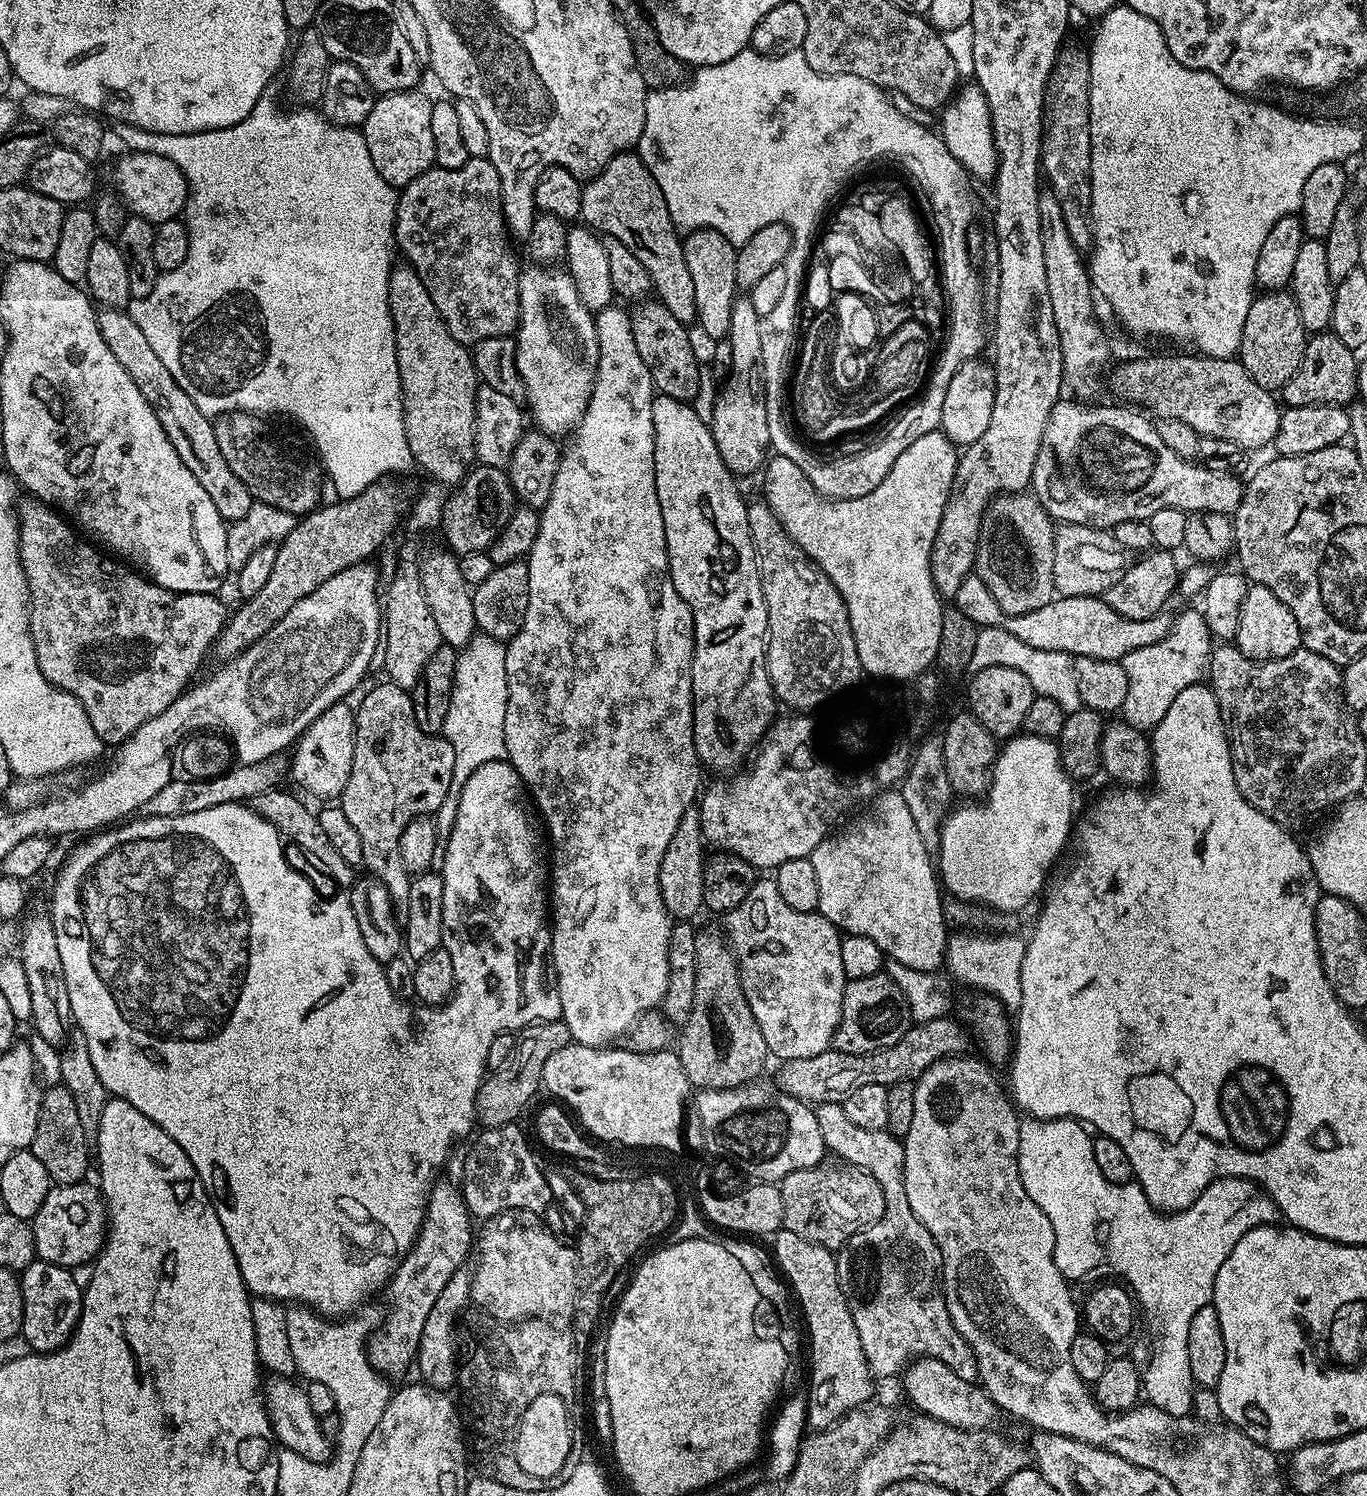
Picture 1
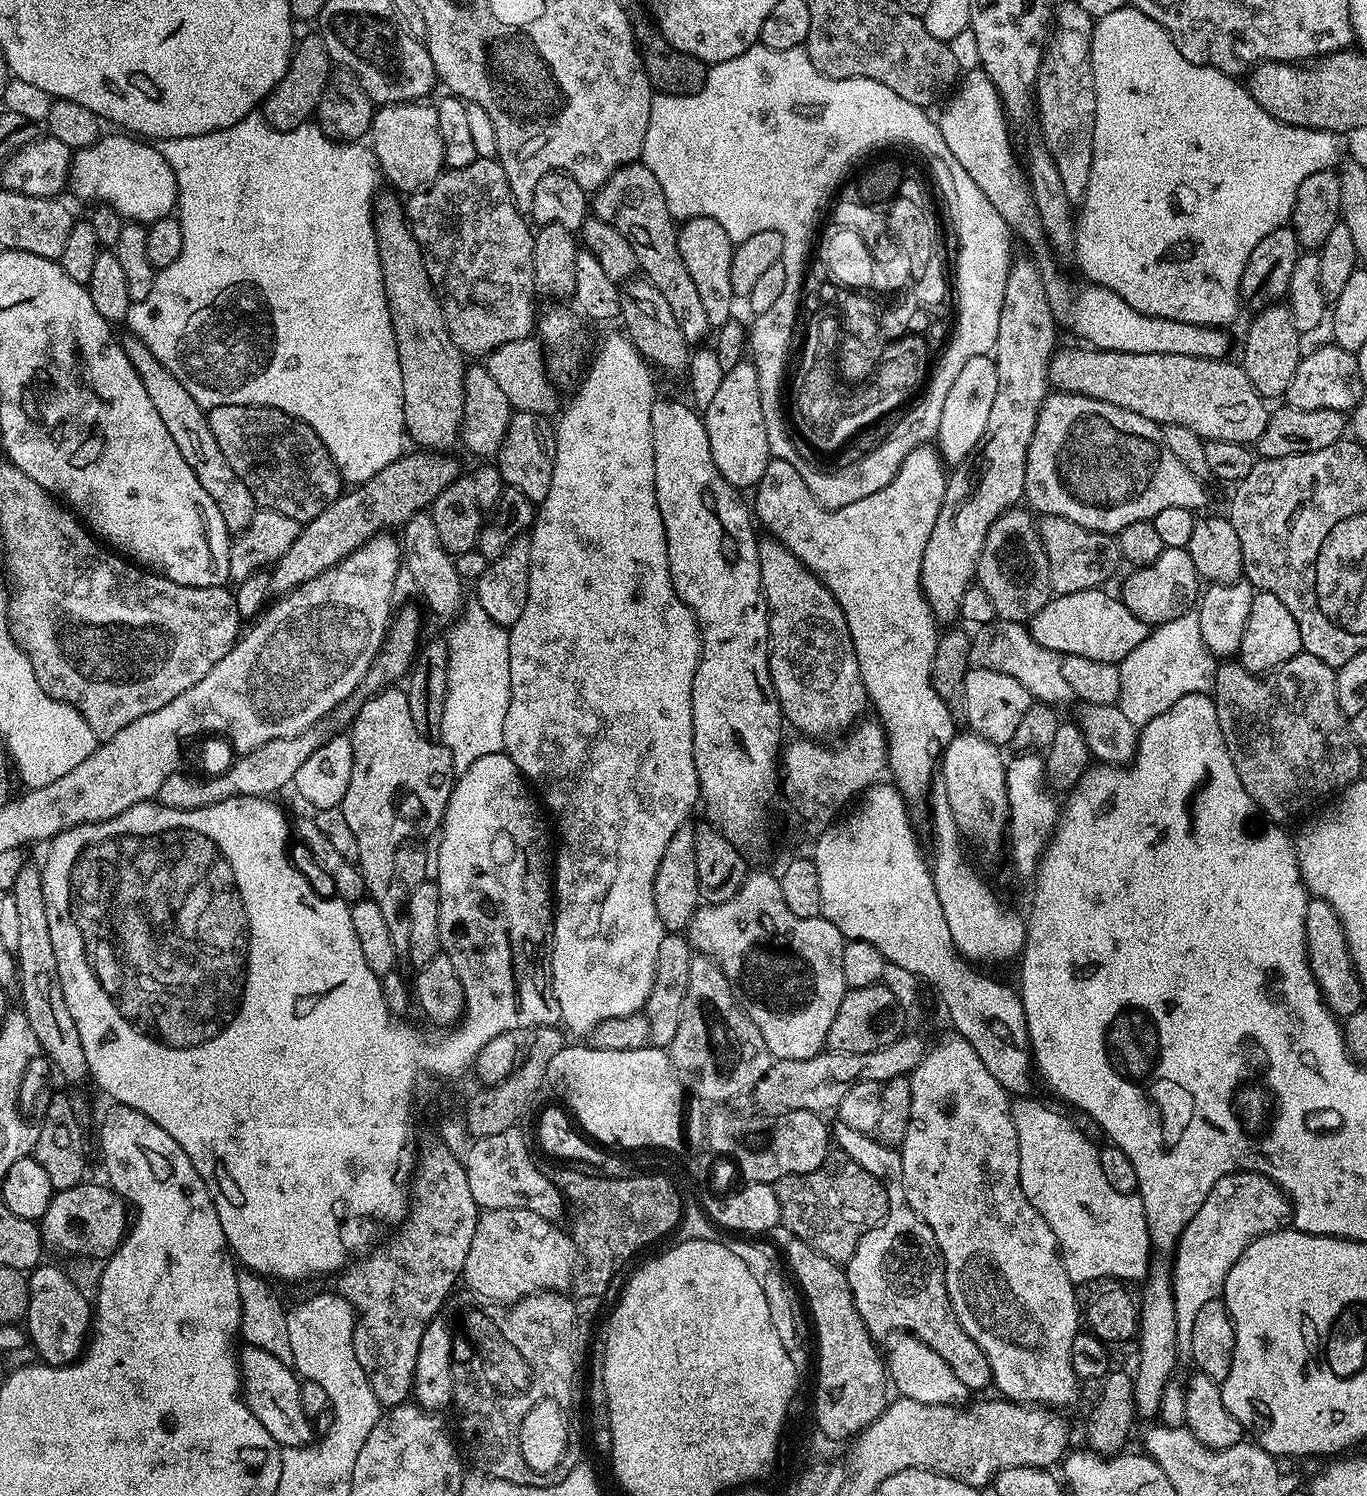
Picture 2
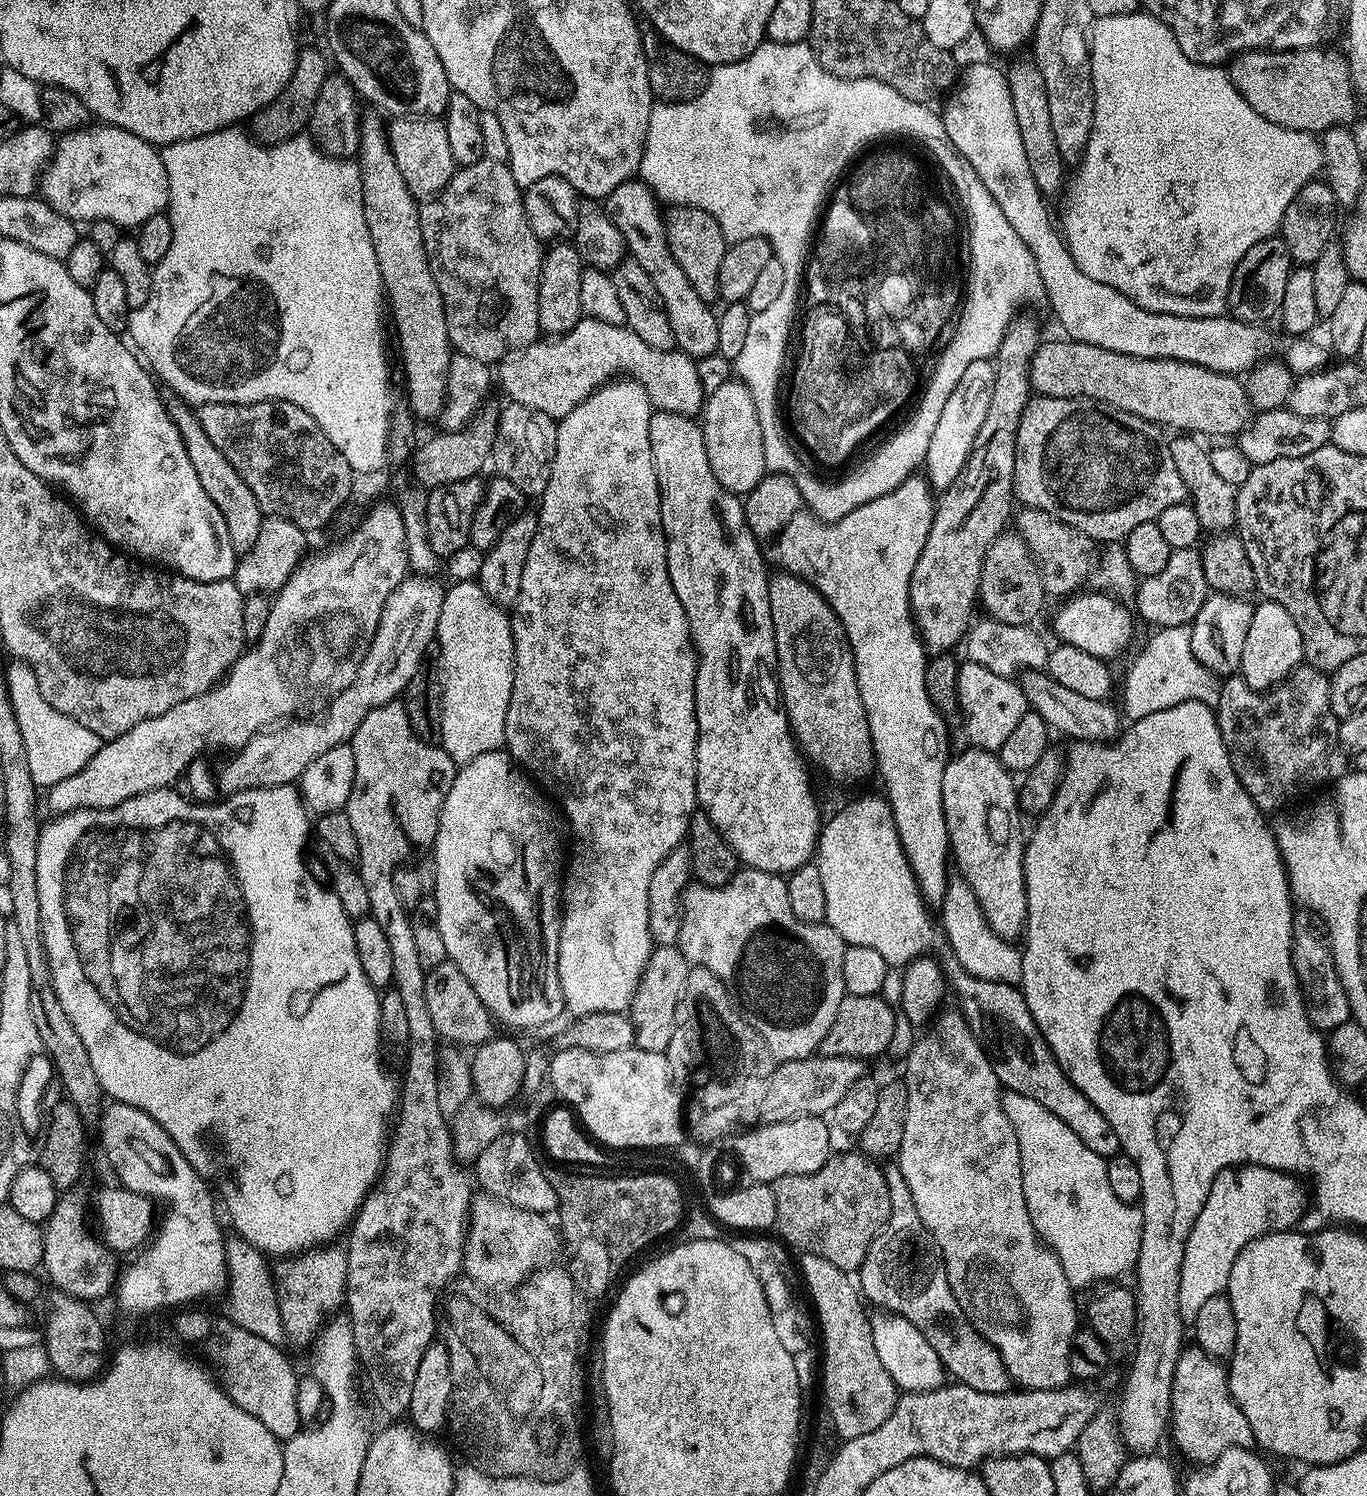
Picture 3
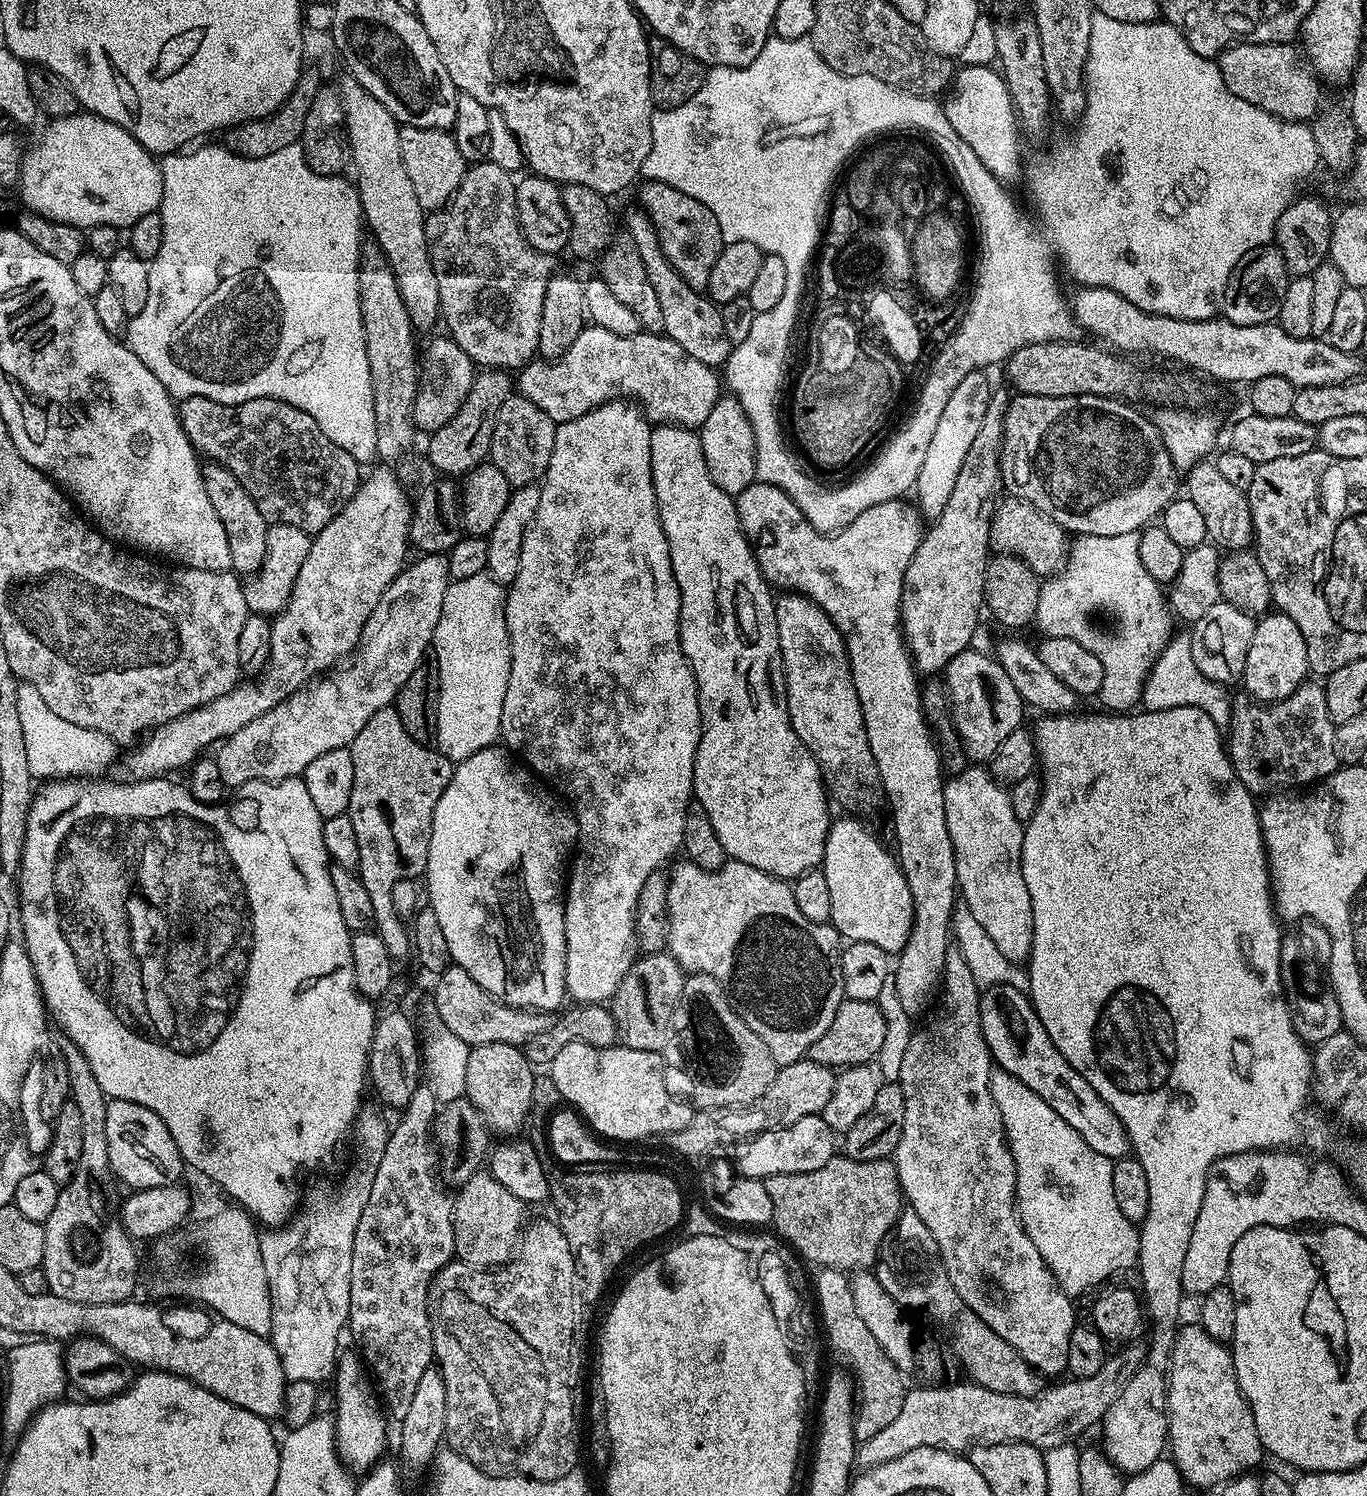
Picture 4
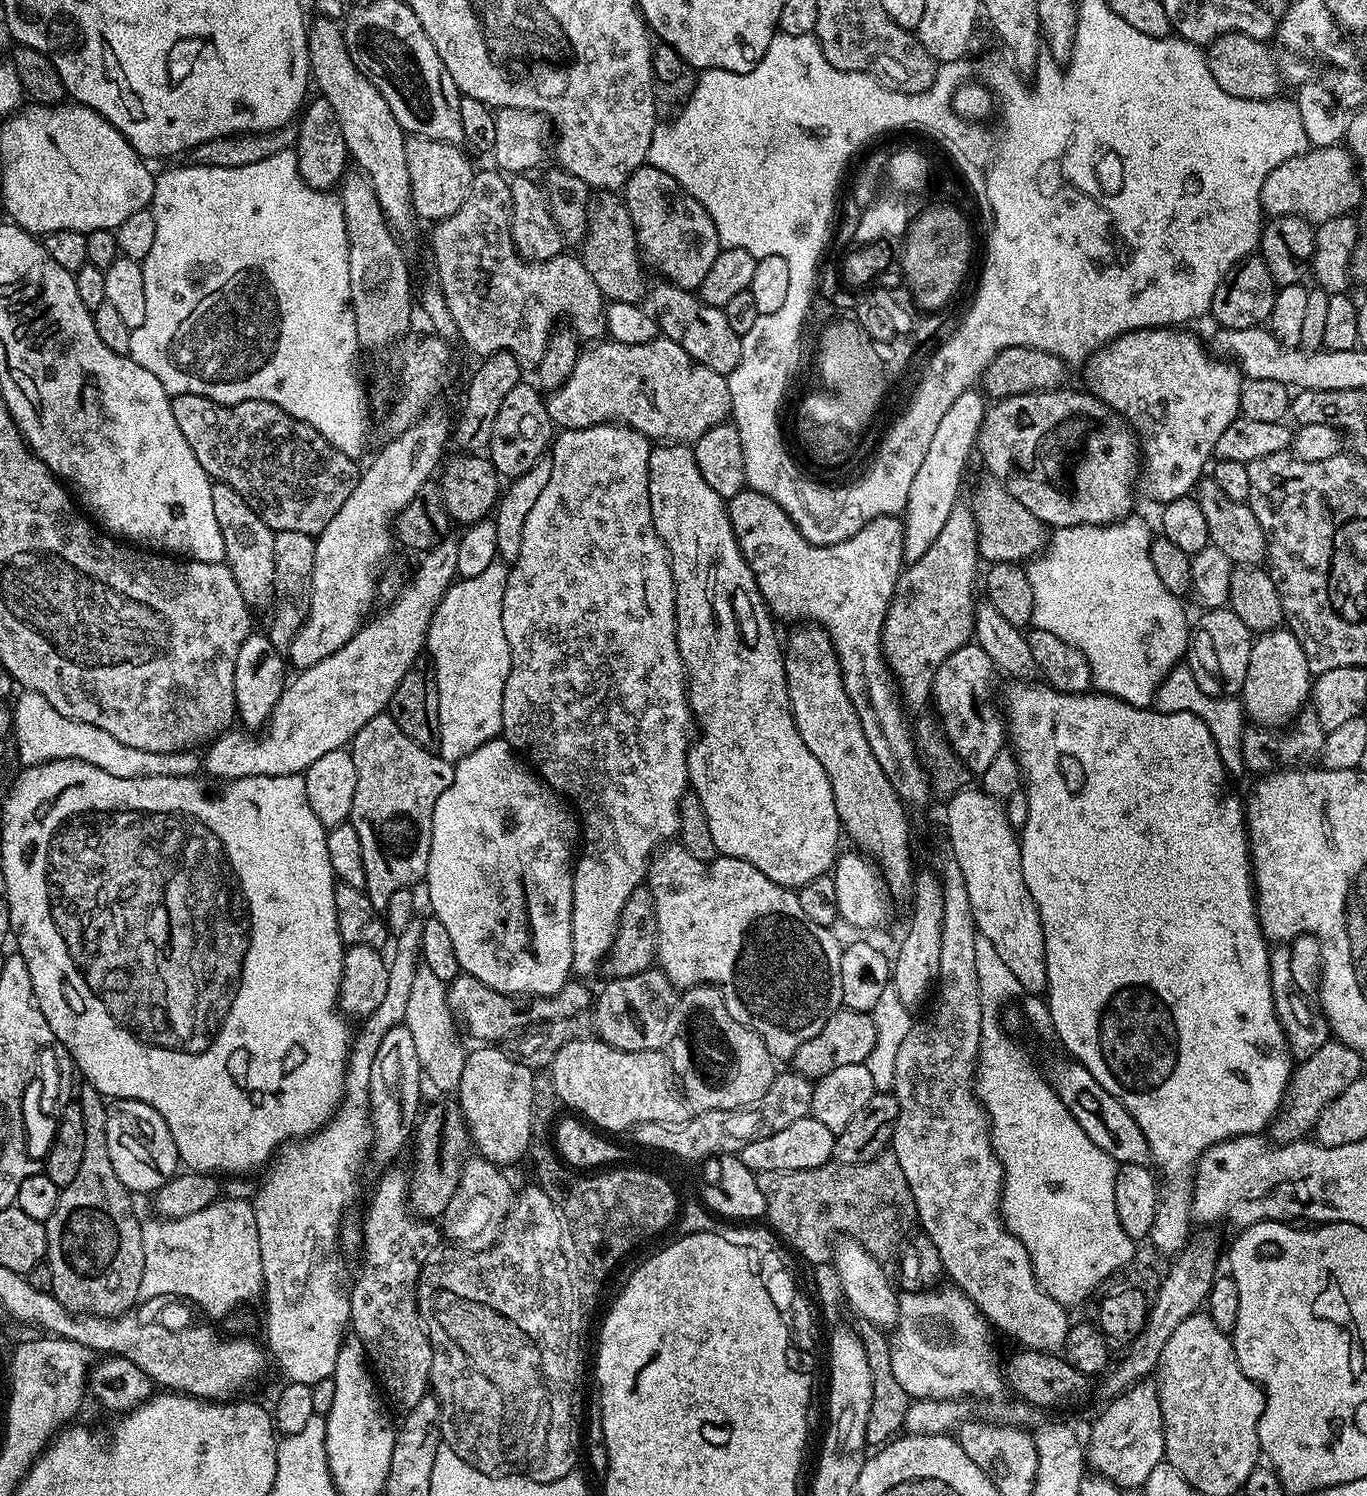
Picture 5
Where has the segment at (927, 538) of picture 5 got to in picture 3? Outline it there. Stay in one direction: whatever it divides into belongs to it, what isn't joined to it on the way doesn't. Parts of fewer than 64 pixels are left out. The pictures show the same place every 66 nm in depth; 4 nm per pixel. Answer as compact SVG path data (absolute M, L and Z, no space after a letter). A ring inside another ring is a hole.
M992 360L970 362L969 368L963 372L958 386L950 390L950 399L934 425L934 434L930 438L930 450L926 450L926 458L922 465L923 475L933 489L946 490L954 481L960 479L974 446L974 438L978 438L978 430L982 430L982 421L990 410L990 398L994 395L996 381L996 365Z

